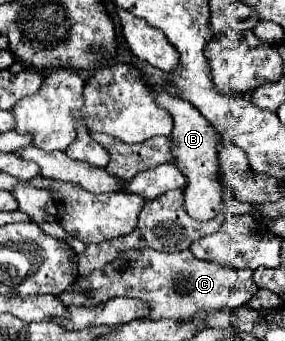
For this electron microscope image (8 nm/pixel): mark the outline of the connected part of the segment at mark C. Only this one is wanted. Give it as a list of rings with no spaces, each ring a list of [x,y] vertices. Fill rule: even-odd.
[[[151,248],[127,250],[121,252],[115,260],[111,260],[101,270],[93,270],[87,276],[79,276],[69,288],[57,298],[65,306],[101,306],[117,296],[137,298],[147,304],[149,312],[141,320],[161,320],[171,318],[177,322],[189,322],[201,312],[221,310],[221,308],[237,308],[251,300],[251,296],[259,290],[253,282],[253,272],[249,268],[229,268],[217,262],[207,262],[195,258],[189,250],[181,252],[159,252]]]

